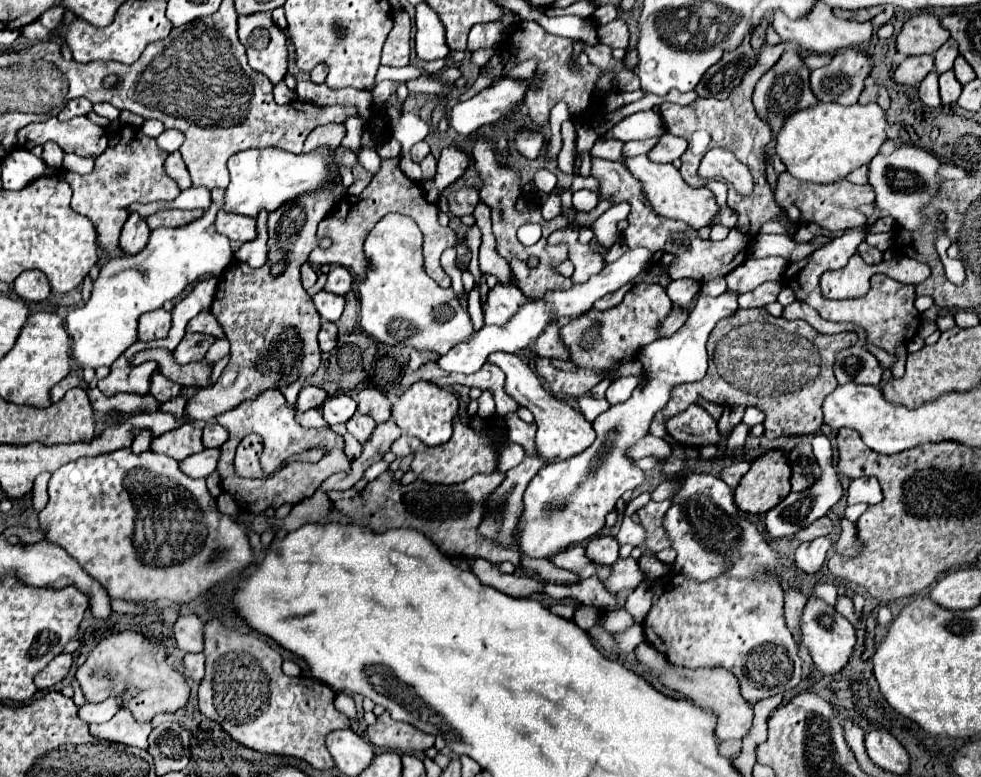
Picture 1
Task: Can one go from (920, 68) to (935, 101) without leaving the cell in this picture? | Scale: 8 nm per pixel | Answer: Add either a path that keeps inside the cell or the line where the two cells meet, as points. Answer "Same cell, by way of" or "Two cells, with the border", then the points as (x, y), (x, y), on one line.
Two cells, with the border (916, 89), (918, 86), (920, 86), (921, 81), (925, 79), (925, 77), (927, 77), (927, 75), (929, 75), (931, 71), (935, 70)

